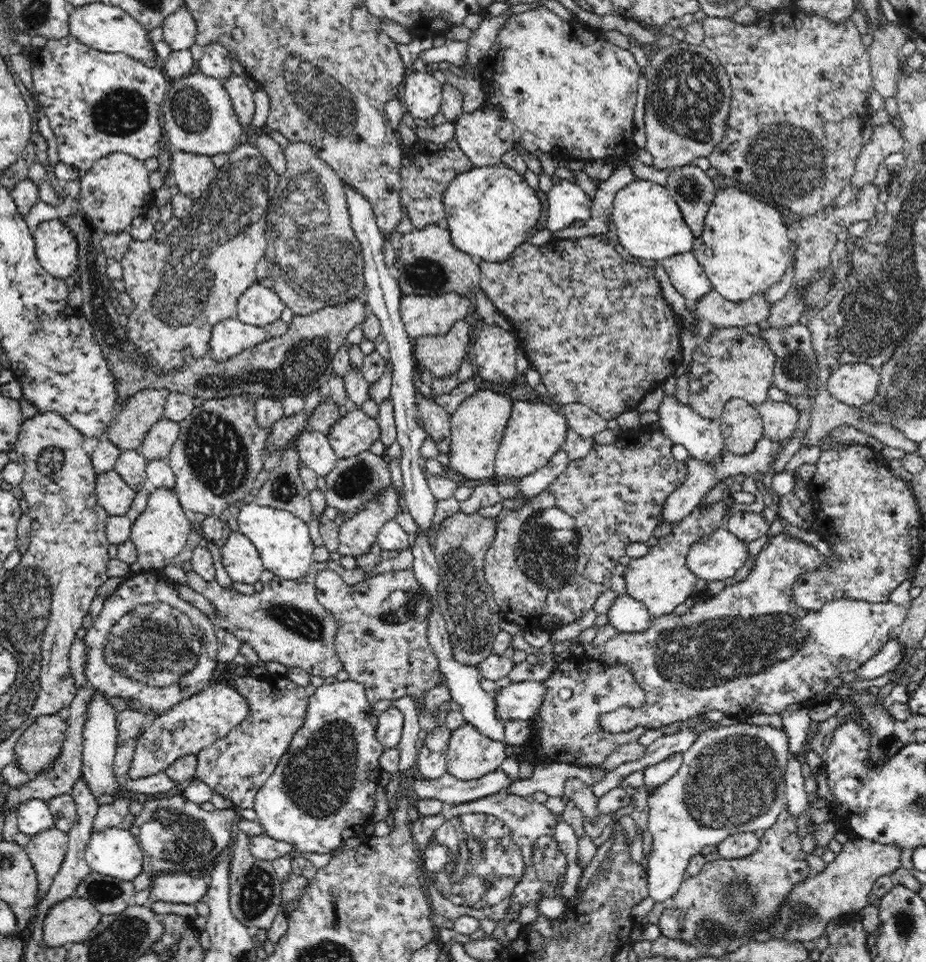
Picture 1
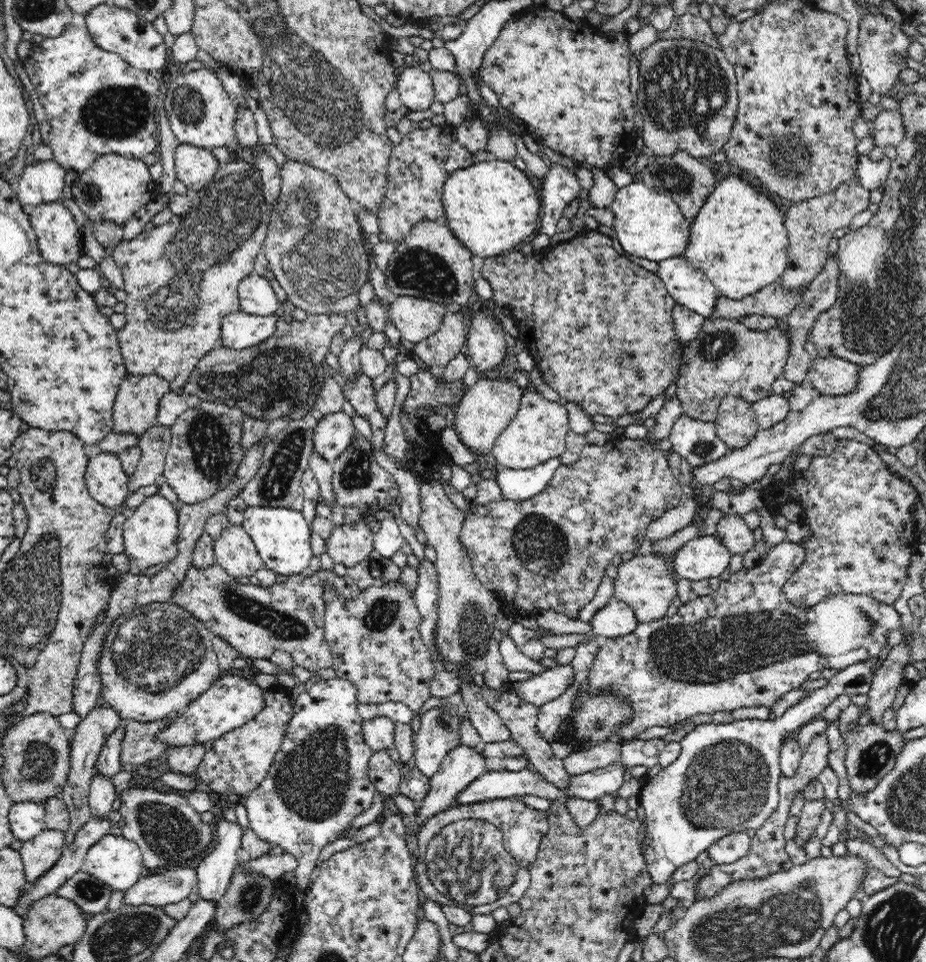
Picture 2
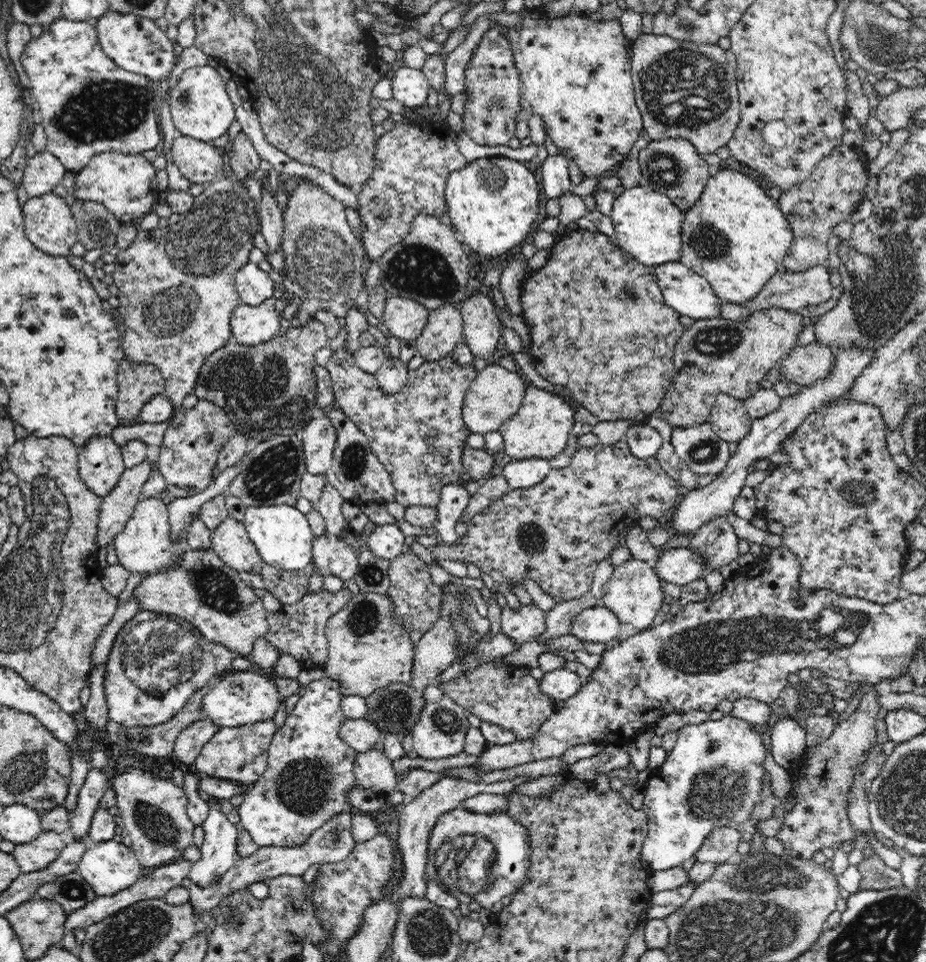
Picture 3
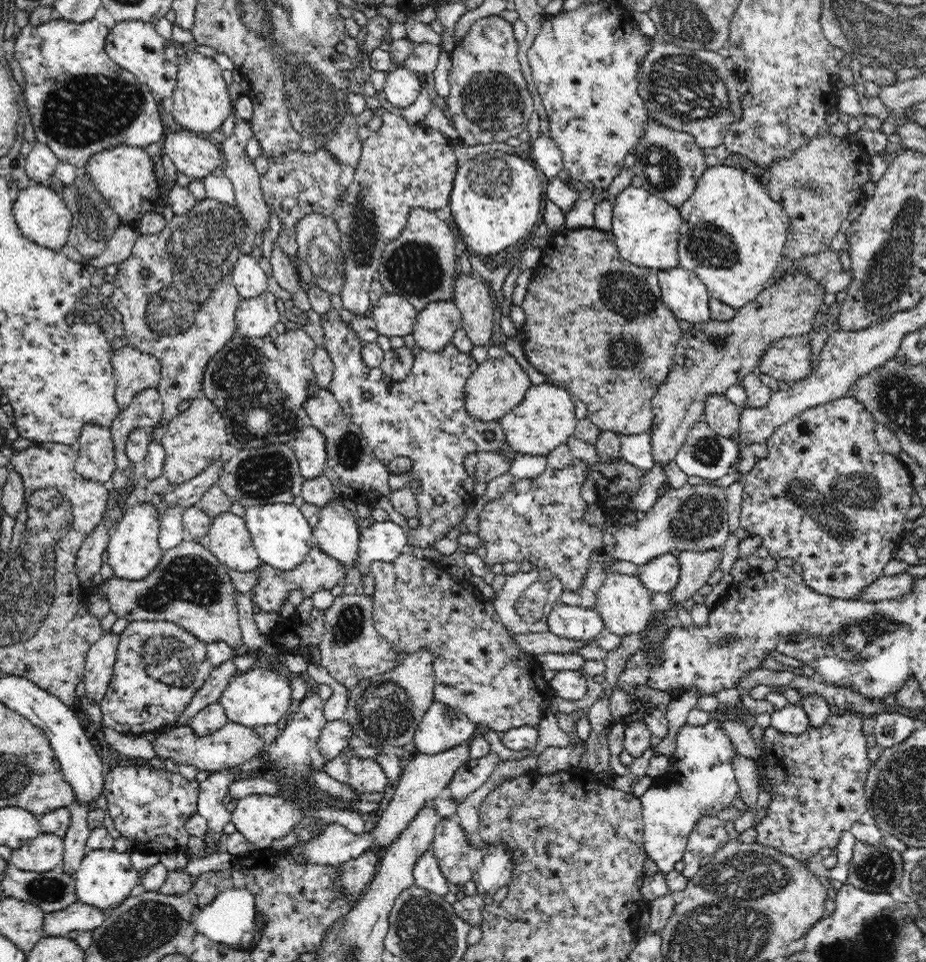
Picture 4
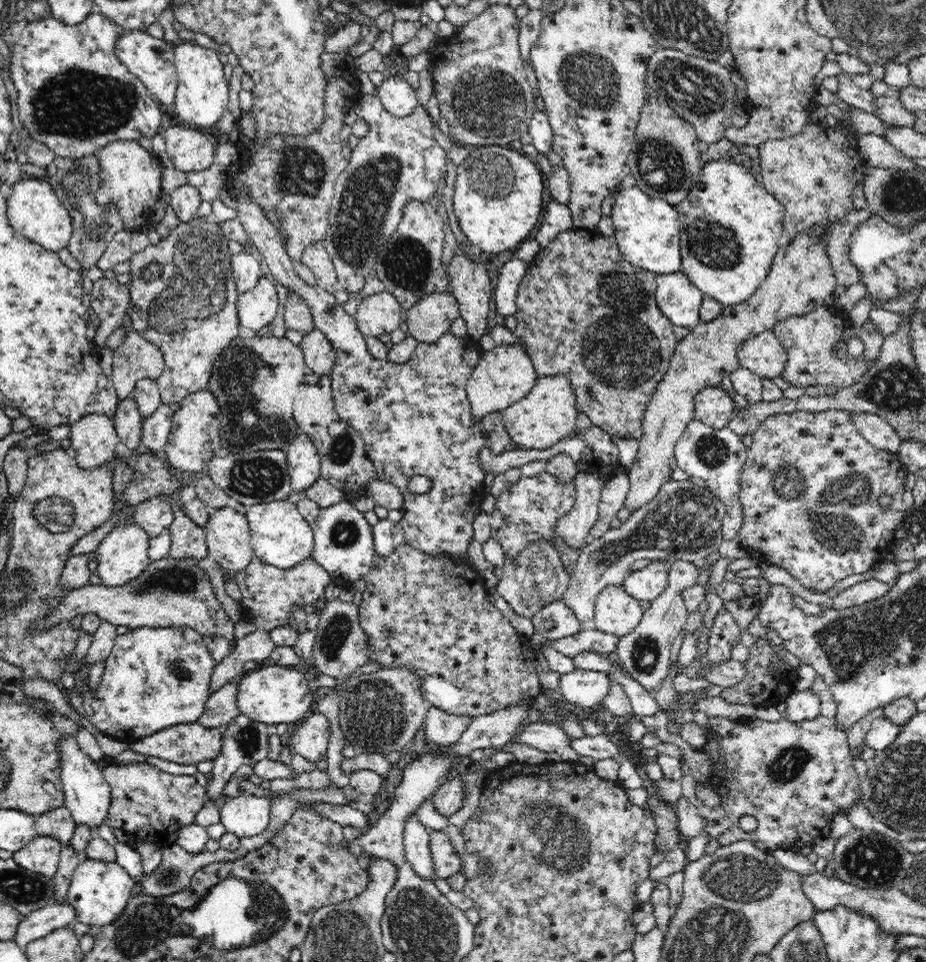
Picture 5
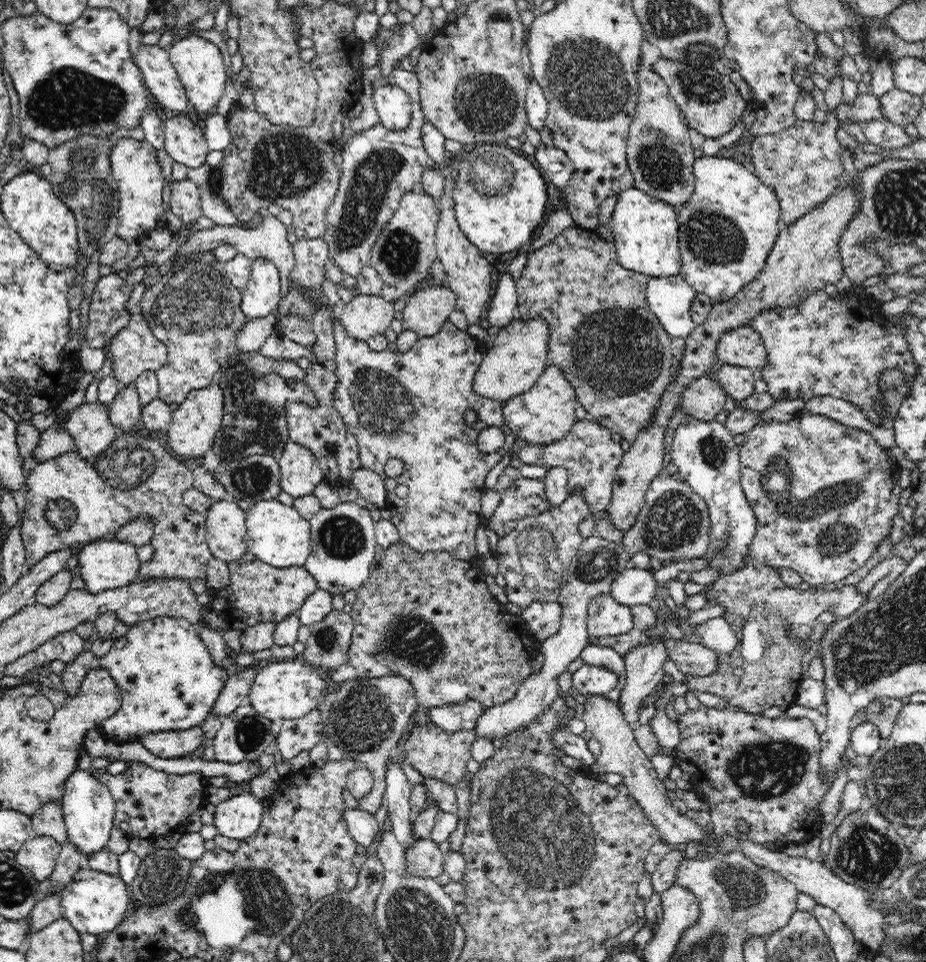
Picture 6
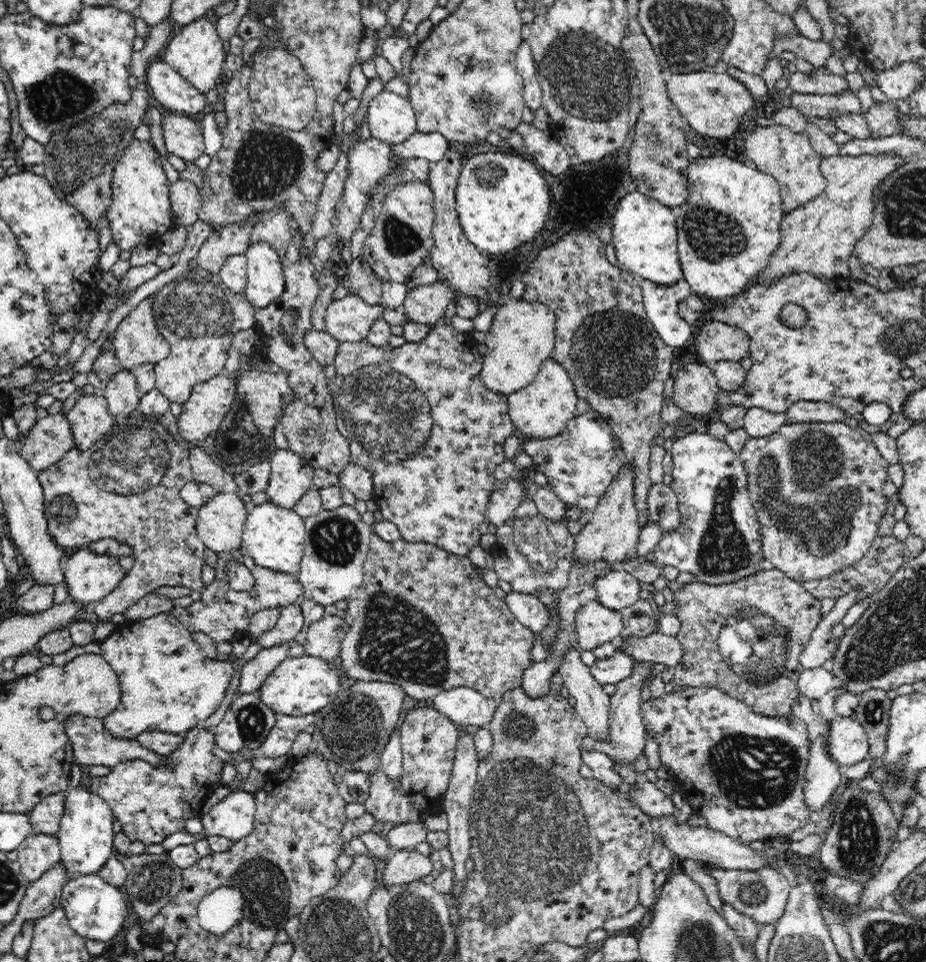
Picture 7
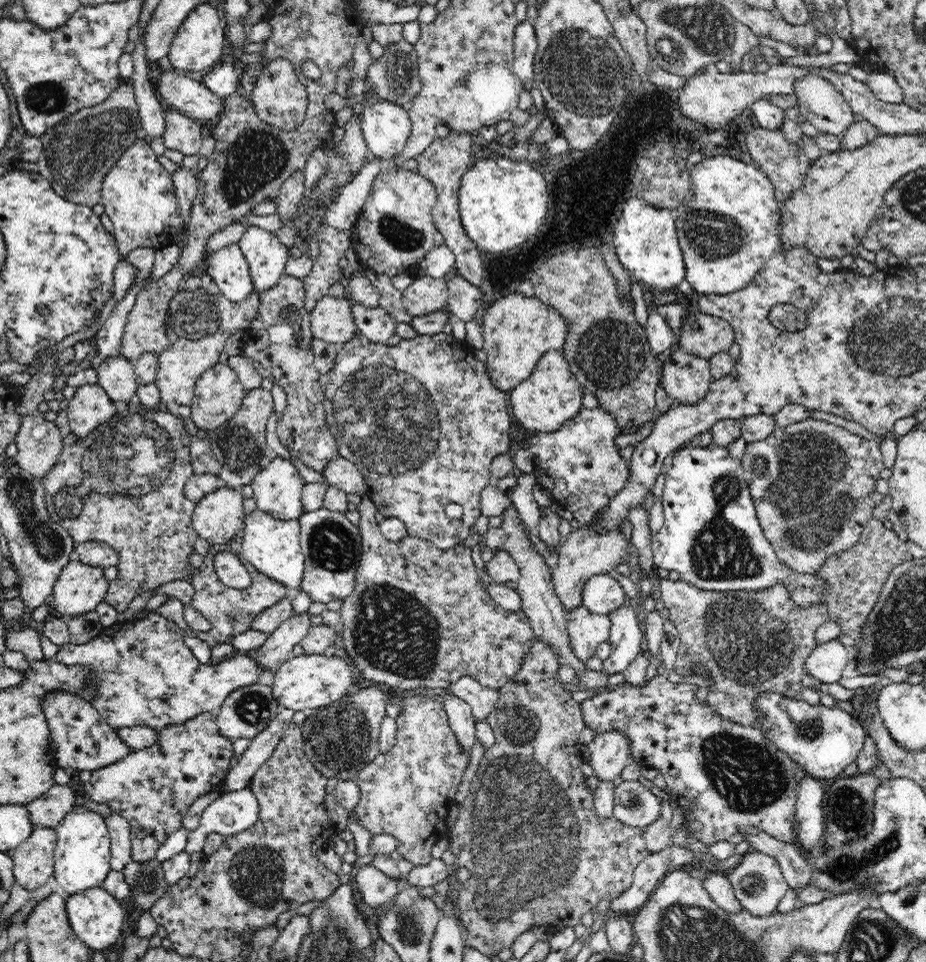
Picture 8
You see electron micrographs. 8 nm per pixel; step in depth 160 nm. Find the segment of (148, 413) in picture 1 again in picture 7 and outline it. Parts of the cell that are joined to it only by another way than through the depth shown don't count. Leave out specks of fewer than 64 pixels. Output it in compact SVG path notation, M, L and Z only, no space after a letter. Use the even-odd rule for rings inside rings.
M154 295L139 302L136 309L130 311L118 324L113 334L112 346L117 358L116 361L120 368L125 371L132 372L141 364L150 363L155 365L164 360L171 352L170 345L156 328L154 315L152 315L152 302L154 302Z

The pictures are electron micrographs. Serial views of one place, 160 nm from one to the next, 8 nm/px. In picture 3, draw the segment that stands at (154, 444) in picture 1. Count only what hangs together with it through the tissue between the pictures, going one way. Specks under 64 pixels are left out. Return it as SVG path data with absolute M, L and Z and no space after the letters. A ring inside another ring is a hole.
M147 457L140 465L126 469L114 490L102 499L97 532L97 544L100 548L110 544L122 532L134 508L142 499L144 484L152 476L154 466L157 466L154 460Z

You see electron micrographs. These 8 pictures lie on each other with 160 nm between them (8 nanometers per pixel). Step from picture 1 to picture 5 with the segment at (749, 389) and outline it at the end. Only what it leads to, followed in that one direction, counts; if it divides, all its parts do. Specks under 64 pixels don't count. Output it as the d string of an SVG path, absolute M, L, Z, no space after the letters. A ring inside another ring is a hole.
M818 229L804 232L800 236L793 238L792 242L782 245L772 263L769 275L762 283L762 286L744 302L734 306L723 308L718 318L711 321L700 321L689 335L686 335L677 344L674 354L671 356L671 366L666 371L658 386L652 392L650 402L647 404L643 418L644 432L639 439L640 452L630 468L627 476L630 479L630 492L626 496L624 507L628 510L636 511L653 500L660 494L662 485L671 479L670 458L674 454L678 440L681 440L682 434L686 432L690 421L695 419L695 396L703 389L708 387L720 387L722 380L734 374L737 368L742 367L737 357L737 350L745 340L766 331L772 331L776 324L790 317L797 317L808 314L816 307L825 304L827 296L832 295L836 288L836 279L832 275L832 265L826 256L826 246L822 245L820 240L821 232Z

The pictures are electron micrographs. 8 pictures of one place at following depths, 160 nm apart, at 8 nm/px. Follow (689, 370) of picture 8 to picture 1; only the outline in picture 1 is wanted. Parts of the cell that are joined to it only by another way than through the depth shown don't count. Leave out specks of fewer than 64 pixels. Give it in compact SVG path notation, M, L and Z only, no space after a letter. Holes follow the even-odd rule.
M730 399L719 418L725 451L746 456L756 450L756 444L764 438L764 428L760 413L755 405L742 399Z

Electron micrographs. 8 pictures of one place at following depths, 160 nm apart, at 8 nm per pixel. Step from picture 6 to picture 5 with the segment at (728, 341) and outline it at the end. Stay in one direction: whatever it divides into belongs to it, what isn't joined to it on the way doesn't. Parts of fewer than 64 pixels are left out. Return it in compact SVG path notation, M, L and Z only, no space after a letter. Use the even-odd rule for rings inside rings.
M772 332L757 334L737 350L742 367L751 370L761 379L781 376L788 364L788 355L782 341Z

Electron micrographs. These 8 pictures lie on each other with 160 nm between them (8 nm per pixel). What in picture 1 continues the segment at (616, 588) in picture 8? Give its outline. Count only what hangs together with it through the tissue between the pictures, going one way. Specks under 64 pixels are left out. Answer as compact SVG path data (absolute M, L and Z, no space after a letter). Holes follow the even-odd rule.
M727 528L704 535L690 547L688 568L698 579L725 581L733 578L748 560L748 543L734 536Z

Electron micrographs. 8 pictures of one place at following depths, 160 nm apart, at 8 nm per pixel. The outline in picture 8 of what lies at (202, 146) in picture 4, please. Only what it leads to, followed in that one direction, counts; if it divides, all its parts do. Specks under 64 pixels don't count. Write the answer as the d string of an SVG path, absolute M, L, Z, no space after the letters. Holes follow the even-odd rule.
M167 111L165 115L165 131L161 137L166 148L178 150L184 156L199 154L202 146L201 123L180 111Z

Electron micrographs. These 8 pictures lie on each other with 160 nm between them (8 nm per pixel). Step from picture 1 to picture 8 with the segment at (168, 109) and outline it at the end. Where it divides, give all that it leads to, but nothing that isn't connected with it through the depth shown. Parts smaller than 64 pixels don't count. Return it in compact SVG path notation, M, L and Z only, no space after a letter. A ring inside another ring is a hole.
M208 3L199 4L186 18L174 37L167 54L172 68L178 72L207 72L212 69L220 55L222 54L222 41L224 30L220 24L220 16L217 10L212 8Z

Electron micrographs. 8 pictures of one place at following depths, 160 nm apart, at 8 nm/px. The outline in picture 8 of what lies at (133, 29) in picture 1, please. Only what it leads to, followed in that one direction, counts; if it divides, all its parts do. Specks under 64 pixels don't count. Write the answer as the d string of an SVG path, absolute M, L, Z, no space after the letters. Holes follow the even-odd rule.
M174 68L166 69L157 78L158 92L176 111L187 117L210 120L222 112L222 100L215 96L203 83L178 73Z

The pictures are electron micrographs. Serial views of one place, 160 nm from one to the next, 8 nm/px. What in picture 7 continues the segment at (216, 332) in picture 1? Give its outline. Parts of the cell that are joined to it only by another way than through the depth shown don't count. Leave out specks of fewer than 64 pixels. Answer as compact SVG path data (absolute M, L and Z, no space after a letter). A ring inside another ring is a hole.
M266 242L251 244L247 256L246 301L254 310L266 308L284 292L284 263Z

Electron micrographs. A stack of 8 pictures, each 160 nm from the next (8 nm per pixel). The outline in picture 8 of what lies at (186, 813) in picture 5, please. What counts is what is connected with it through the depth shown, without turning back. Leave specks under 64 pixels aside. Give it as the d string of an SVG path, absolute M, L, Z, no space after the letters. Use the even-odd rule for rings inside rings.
M206 712L185 723L168 725L159 731L156 744L133 750L122 760L92 771L91 779L82 783L78 789L85 798L110 806L114 814L124 817L130 823L132 860L146 862L155 858L161 844L182 826L182 818L192 803L202 795L219 792L229 773L233 741L220 735L216 720L216 717Z

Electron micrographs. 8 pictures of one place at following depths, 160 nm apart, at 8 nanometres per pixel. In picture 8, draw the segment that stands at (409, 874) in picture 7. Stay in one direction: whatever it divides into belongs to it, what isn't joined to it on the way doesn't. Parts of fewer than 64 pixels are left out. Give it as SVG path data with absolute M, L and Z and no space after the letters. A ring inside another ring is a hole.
M363 865L359 868L355 886L362 894L366 906L378 908L388 903L398 892L402 882L378 870L374 865Z

